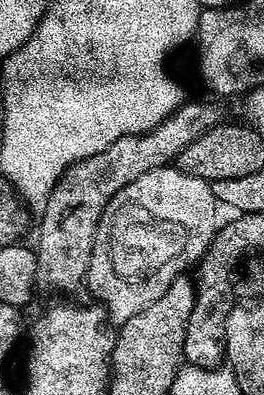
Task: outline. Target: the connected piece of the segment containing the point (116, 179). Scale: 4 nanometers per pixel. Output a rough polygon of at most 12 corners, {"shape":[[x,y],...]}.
{"shape":[[188,100],[68,167],[40,212],[37,287],[87,275],[110,198],[221,123]]}

